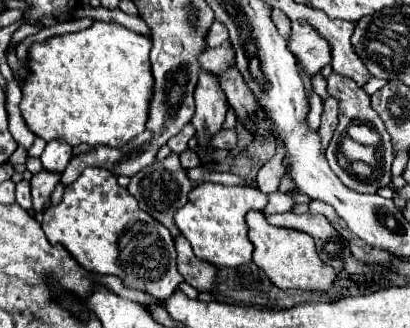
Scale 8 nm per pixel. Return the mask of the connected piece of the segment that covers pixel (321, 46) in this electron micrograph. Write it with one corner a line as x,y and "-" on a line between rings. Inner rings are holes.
292,21
292,35
288,41
288,49
300,59
308,75
316,75
332,60
330,43
324,41
310,23

